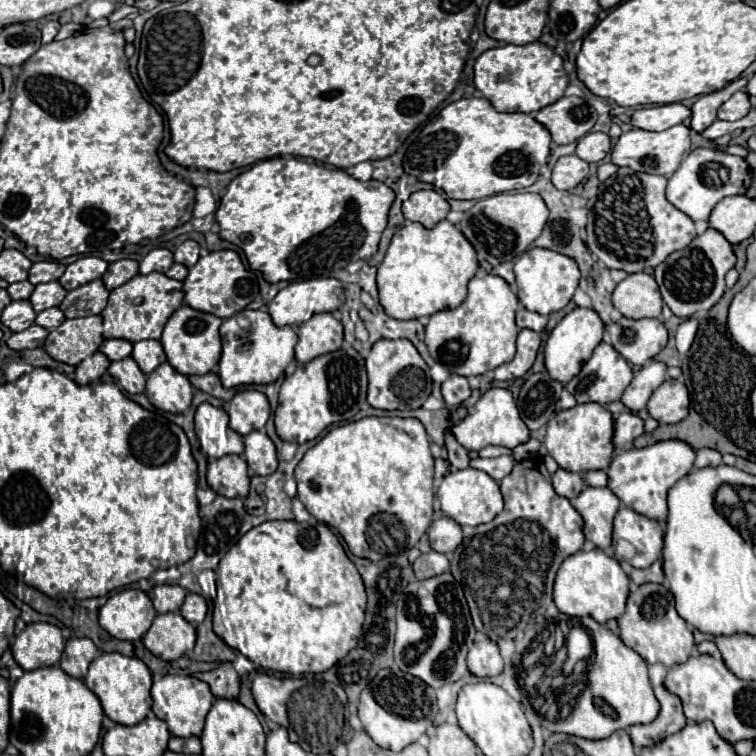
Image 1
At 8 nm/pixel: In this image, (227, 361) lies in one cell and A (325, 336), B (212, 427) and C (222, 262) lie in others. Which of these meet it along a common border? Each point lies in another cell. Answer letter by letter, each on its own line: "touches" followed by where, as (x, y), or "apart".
A: touches (296, 343)
B: apart
C: touches (235, 313)

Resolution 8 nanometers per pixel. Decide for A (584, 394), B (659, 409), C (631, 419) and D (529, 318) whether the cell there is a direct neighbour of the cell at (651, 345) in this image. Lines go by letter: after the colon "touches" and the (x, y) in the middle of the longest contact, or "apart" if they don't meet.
A: touches (621, 355)
B: apart
C: apart
D: apart

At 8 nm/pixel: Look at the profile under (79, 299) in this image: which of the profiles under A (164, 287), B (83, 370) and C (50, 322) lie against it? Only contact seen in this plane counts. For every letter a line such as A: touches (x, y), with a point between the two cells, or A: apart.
A: touches (106, 302)
B: apart
C: touches (62, 312)

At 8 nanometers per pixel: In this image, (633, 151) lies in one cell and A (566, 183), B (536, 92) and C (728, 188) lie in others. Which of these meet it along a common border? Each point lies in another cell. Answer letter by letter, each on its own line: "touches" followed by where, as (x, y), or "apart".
A: apart
B: apart
C: touches (681, 161)

